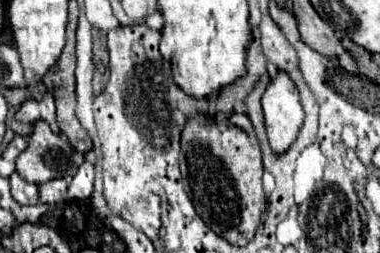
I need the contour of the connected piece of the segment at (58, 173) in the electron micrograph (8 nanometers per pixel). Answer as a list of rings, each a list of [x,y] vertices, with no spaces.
[[[38,119],[28,137],[28,147],[16,159],[16,171],[24,181],[44,183],[58,177],[68,177],[72,147],[60,135],[54,135],[46,121]]]

